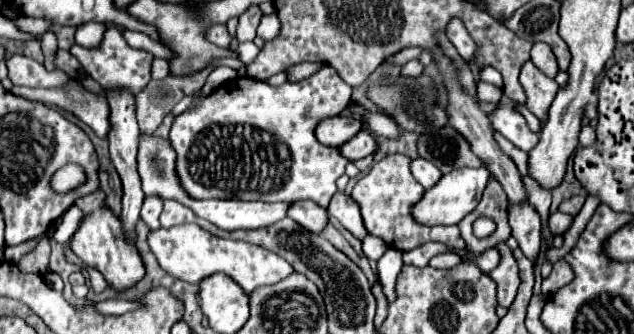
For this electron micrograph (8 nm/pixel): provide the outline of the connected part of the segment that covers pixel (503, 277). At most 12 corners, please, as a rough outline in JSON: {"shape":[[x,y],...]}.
{"shape":[[505,242],[489,276],[497,284],[497,302],[509,308],[519,288],[519,270]]}

